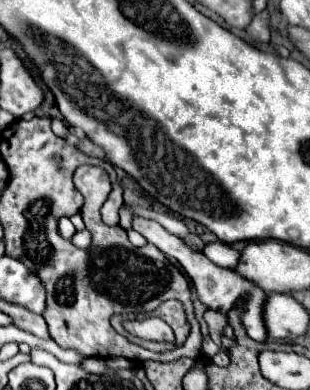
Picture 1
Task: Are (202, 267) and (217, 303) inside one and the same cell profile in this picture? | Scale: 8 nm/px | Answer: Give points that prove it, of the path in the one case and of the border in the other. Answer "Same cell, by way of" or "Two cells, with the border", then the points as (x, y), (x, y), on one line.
Same cell, by way of (221, 284)

